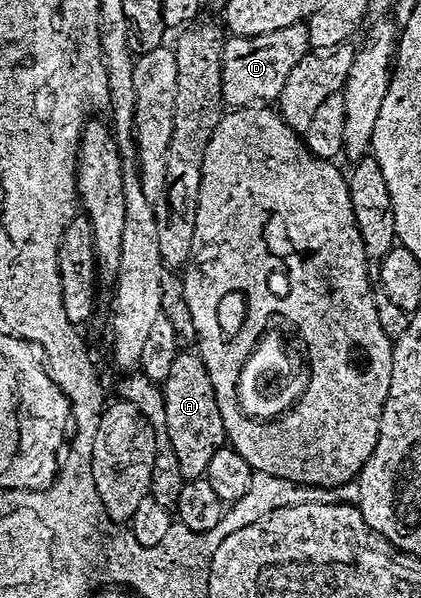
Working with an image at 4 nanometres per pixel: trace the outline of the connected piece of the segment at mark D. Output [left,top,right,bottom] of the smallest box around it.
[222,21,309,108]

